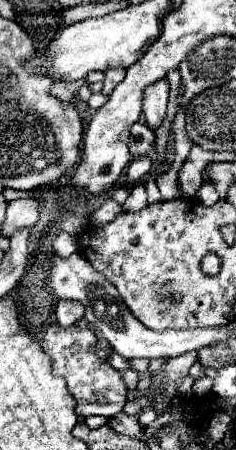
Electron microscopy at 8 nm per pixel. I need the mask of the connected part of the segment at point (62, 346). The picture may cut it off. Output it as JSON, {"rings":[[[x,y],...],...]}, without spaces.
{"rings":[[[51,325],[43,337],[43,351],[53,361],[53,375],[59,375],[67,381],[69,393],[77,401],[75,407],[77,415],[113,417],[123,409],[127,401],[127,385],[119,371],[115,371],[109,363],[99,361],[93,345],[95,345],[95,333],[91,329],[77,329],[75,325],[73,327]]]}

